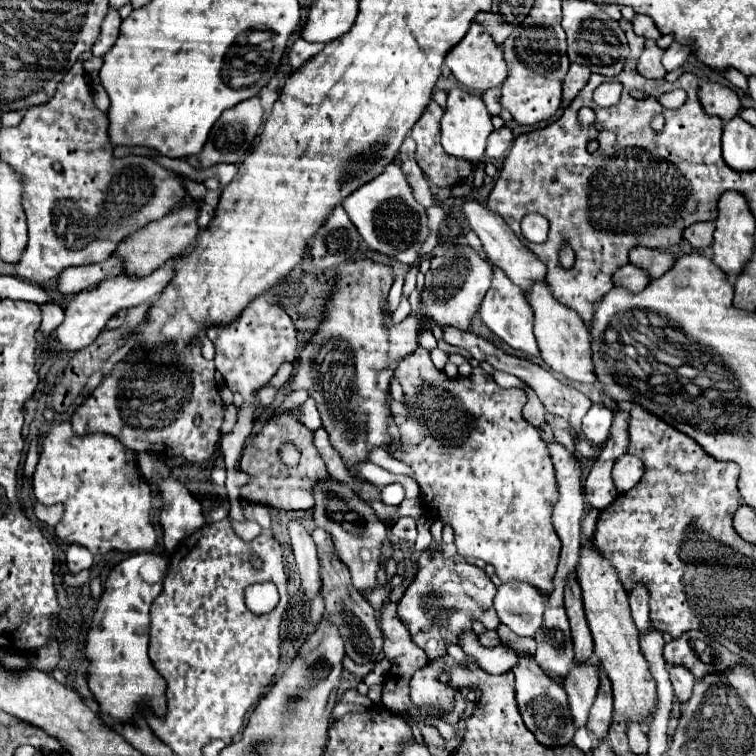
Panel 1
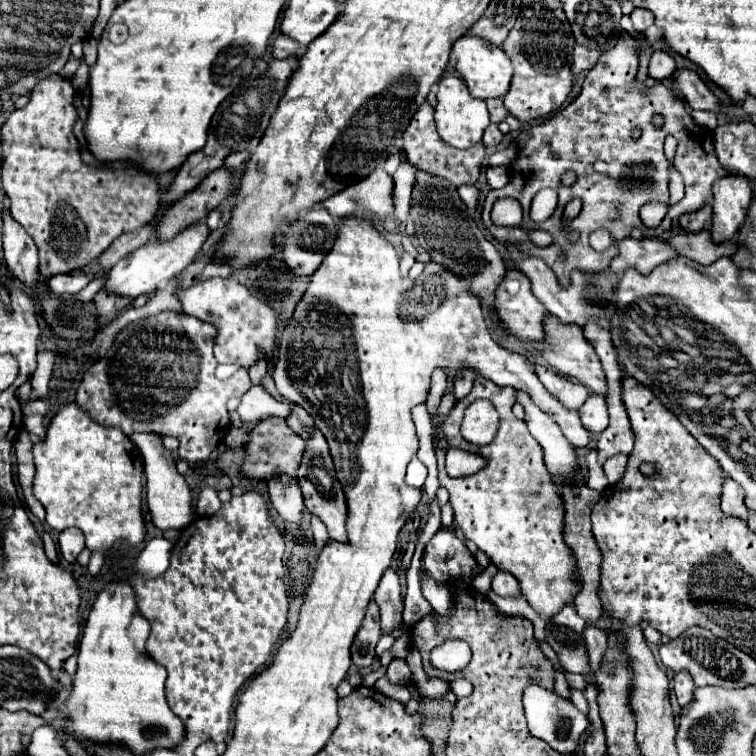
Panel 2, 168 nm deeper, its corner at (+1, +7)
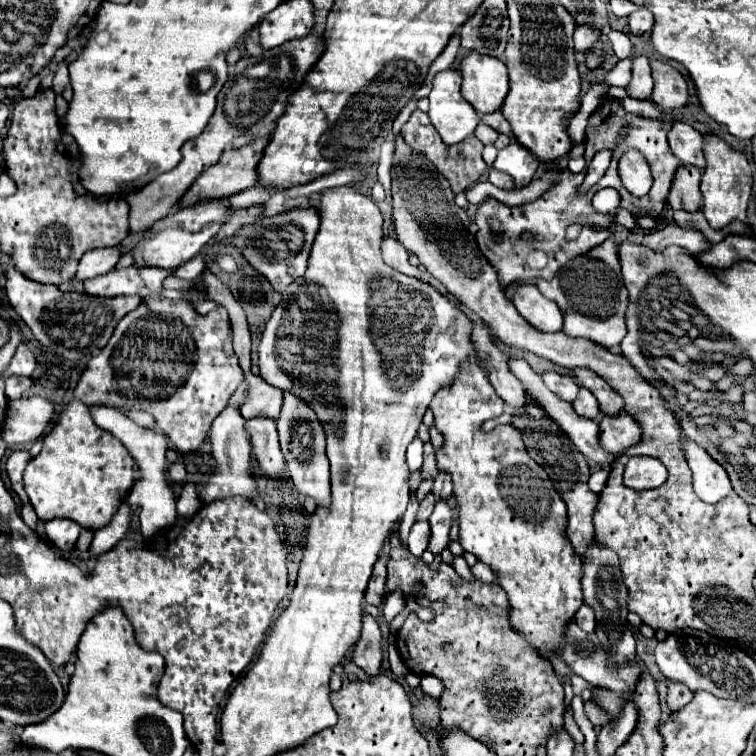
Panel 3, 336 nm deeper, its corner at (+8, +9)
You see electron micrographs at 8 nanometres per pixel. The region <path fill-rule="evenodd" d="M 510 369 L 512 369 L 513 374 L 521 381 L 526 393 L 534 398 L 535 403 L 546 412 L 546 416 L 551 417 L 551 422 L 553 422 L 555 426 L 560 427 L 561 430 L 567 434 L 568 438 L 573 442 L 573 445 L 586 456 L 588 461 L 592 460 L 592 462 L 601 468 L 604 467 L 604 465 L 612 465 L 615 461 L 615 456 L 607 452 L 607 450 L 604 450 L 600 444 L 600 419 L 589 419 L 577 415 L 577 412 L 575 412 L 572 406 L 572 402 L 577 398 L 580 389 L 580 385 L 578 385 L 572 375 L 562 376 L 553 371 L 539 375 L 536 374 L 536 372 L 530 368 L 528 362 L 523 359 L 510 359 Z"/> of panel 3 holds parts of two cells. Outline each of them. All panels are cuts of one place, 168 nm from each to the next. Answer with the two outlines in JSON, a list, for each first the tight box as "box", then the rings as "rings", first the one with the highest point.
[{"box":[510,359,615,468],"rings":[[[510,359],[510,369],[512,369],[513,374],[521,381],[526,393],[534,398],[535,403],[546,412],[546,416],[551,417],[551,422],[553,422],[555,426],[560,427],[561,430],[567,434],[568,438],[573,442],[573,445],[586,456],[588,461],[592,460],[592,462],[601,468],[604,467],[604,465],[612,465],[615,461],[615,456],[607,452],[607,450],[604,450],[600,444],[600,419],[589,419],[577,415],[572,403],[564,402],[564,400],[559,399],[557,395],[553,394],[549,388],[545,387],[542,375],[536,374],[526,360]]]},{"box":[542,372,580,402],"rings":[[[545,372],[542,375],[545,387],[549,388],[553,394],[564,402],[574,402],[579,393],[580,385],[578,385],[572,375],[561,375],[557,372]]]}]

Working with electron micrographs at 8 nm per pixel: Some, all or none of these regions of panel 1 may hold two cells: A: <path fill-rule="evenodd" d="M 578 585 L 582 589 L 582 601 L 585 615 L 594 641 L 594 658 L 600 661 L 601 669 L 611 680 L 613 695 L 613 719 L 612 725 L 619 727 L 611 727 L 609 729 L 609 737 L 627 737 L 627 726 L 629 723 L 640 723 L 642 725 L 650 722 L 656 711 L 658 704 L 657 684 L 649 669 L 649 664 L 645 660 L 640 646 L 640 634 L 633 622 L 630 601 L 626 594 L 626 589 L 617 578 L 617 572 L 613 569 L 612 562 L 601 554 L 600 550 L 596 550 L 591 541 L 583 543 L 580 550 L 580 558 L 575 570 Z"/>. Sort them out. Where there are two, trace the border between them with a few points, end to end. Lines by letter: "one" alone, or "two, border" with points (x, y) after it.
A: one

